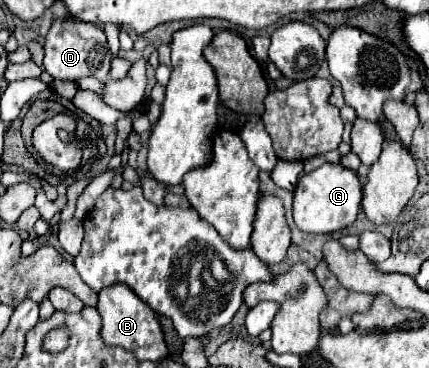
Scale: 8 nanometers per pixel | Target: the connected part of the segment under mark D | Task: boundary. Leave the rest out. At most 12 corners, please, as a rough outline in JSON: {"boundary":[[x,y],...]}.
{"boundary":[[55,19],[43,47],[53,79],[105,81],[113,55],[99,25]]}

